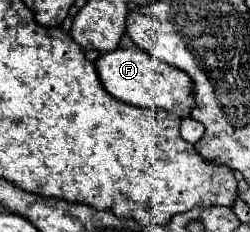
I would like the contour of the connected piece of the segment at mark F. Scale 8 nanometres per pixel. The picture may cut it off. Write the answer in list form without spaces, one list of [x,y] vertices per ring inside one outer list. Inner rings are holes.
[[[140,47],[104,53],[94,61],[94,67],[98,71],[104,89],[118,101],[138,107],[162,107],[178,117],[188,117],[190,111],[194,109],[194,97],[190,95],[192,91],[190,77],[184,71],[178,71],[178,67],[174,65],[154,59],[148,51],[142,51]]]

